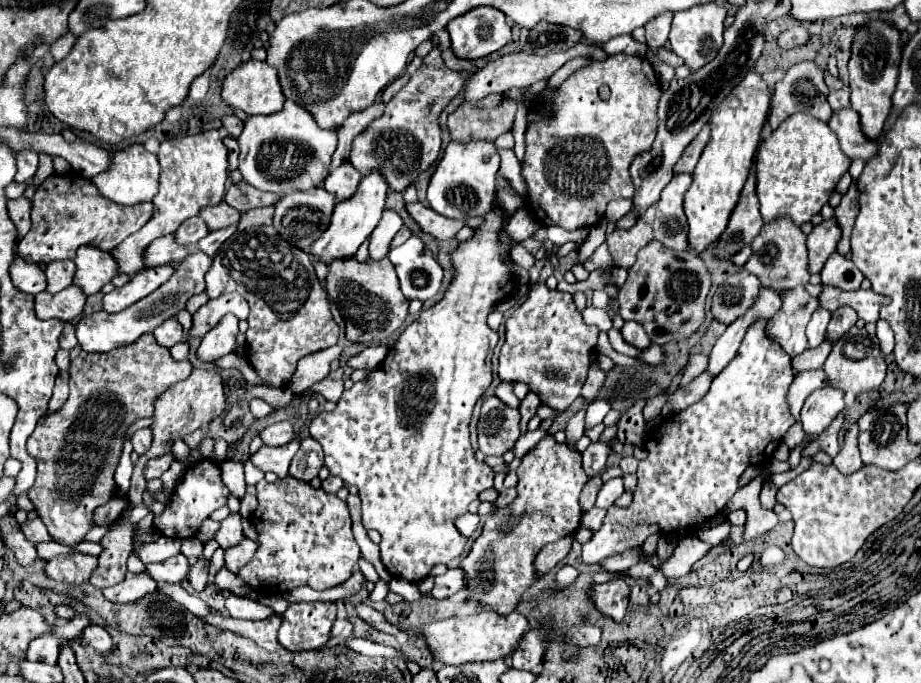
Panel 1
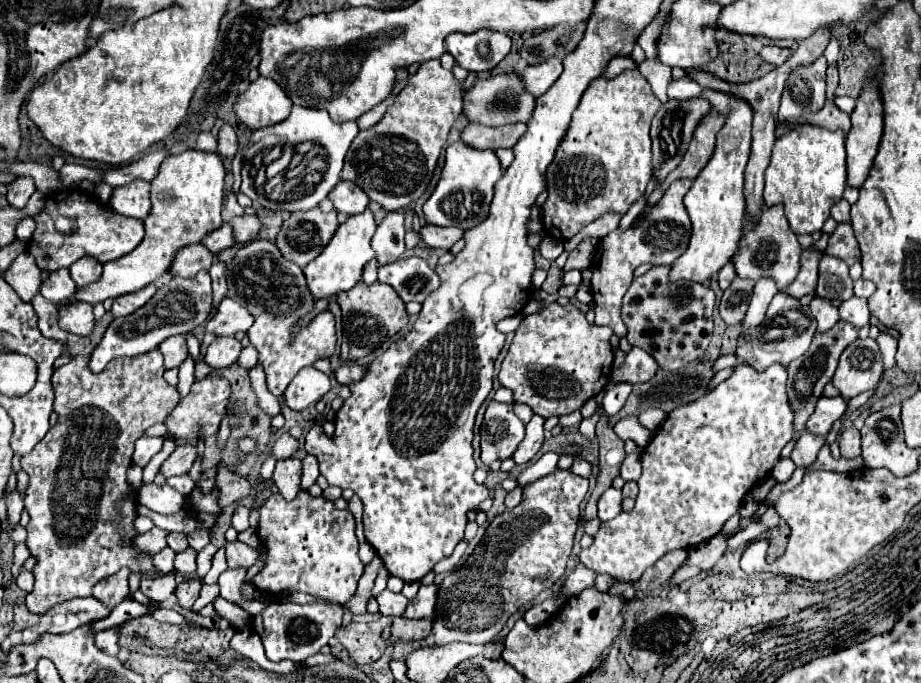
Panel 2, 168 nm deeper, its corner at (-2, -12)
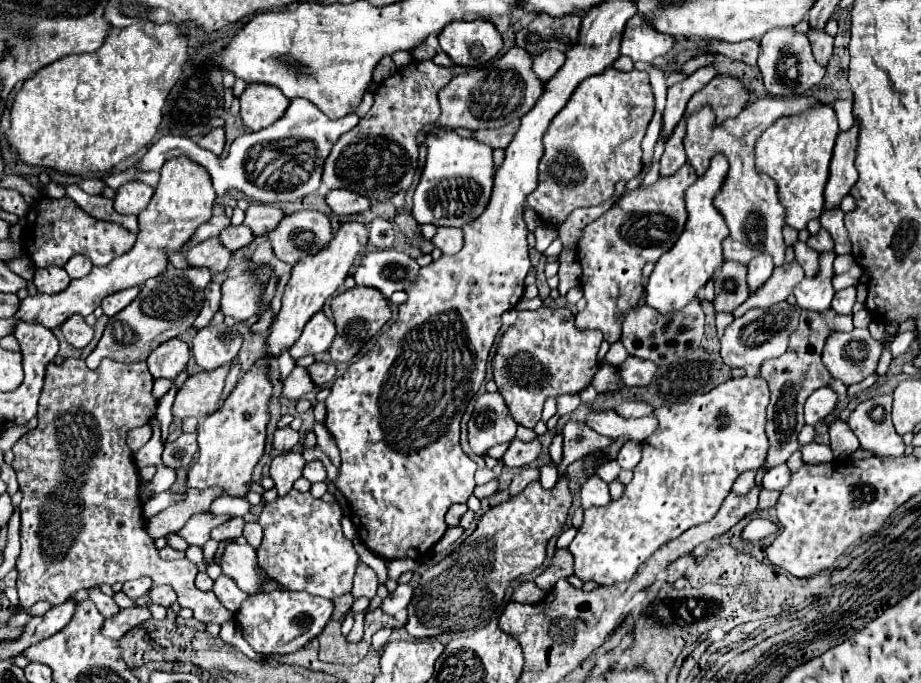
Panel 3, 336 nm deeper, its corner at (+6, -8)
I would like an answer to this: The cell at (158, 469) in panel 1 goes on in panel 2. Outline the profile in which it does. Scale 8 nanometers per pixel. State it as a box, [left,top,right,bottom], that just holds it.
[161,444,197,478]

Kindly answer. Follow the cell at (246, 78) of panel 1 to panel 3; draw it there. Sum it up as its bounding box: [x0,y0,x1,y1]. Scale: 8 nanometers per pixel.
[241,84,289,132]

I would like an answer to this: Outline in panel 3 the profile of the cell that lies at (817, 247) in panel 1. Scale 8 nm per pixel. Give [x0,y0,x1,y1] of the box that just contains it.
[733,260,805,318]

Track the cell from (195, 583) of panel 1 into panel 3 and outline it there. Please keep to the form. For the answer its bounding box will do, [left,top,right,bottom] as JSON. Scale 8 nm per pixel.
[149,586,177,608]

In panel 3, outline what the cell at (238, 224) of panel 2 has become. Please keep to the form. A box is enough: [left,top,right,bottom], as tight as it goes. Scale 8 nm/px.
[243,204,287,236]

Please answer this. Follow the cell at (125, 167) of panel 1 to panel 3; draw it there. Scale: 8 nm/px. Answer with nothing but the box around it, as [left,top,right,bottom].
[115,182,153,214]

